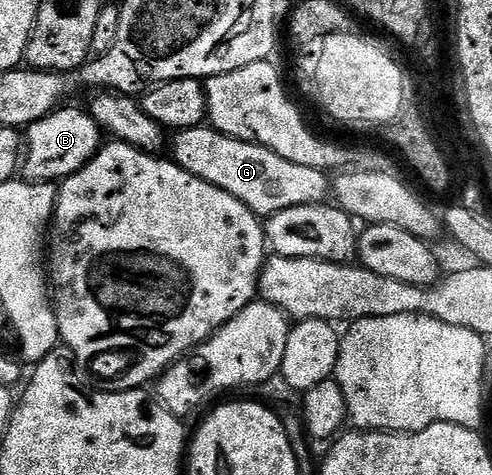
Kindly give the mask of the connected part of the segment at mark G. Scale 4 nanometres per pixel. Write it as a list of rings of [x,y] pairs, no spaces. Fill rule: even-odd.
[[[208,125],[188,127],[185,131],[178,131],[172,136],[172,162],[178,163],[184,171],[191,172],[195,177],[231,193],[243,205],[247,205],[259,217],[268,217],[279,213],[283,209],[291,209],[308,203],[324,203],[331,195],[331,179],[326,172],[311,169],[307,165],[295,165],[295,161],[287,161],[287,157],[279,157],[271,149],[261,147],[257,143],[244,143],[242,139],[232,139],[221,135]]]

